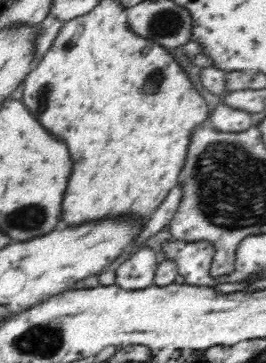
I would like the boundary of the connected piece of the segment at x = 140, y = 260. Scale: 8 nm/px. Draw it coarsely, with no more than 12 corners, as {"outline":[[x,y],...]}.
{"outline":[[143,245],[116,269],[125,290],[153,285],[153,249]]}

